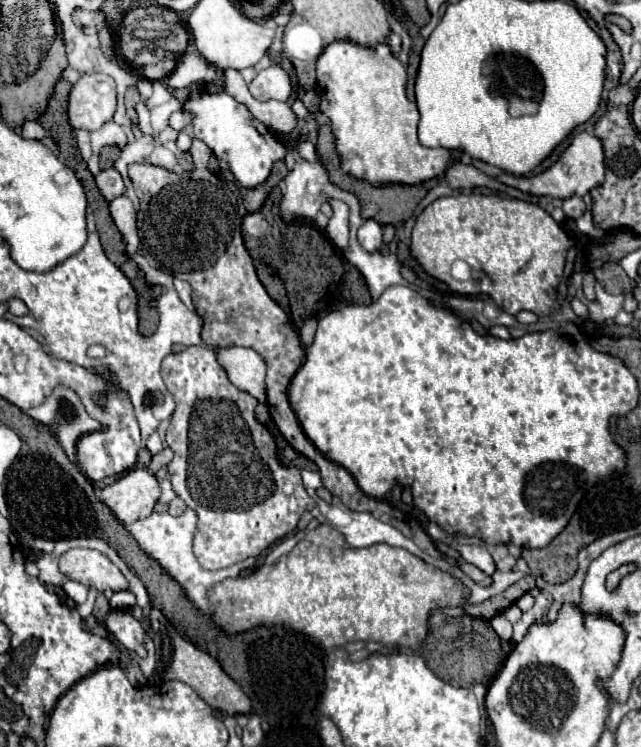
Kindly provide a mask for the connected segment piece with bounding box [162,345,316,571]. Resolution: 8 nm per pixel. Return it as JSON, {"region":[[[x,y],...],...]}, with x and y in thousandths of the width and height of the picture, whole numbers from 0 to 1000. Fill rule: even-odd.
{"region":[[[324,462],[293,465],[284,473],[262,475],[253,483],[253,507],[275,537],[259,580],[259,593],[271,604],[271,614],[262,620],[262,633],[278,665],[309,689],[303,743],[312,756],[331,764],[359,759],[371,751],[406,743],[427,724],[456,714],[471,687],[487,684],[493,673],[471,649],[468,628],[437,622],[424,582],[396,558],[402,537],[359,513],[349,491],[337,483],[337,473]]]}

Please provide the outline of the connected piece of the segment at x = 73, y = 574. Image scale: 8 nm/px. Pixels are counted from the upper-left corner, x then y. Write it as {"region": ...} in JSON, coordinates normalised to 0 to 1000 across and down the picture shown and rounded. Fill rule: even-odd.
{"region":[[[109,735],[94,746],[94,764],[106,775],[115,775],[134,786],[147,786],[153,791],[197,788],[200,780],[187,762],[156,738],[150,735]]]}

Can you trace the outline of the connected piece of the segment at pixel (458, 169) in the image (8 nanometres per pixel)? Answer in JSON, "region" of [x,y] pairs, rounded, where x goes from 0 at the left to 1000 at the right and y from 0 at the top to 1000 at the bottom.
{"region":[[[708,218],[696,229],[696,242],[705,253],[733,253],[733,250],[764,250],[771,256],[786,256],[786,248],[777,245],[774,240],[761,237],[739,221],[724,221],[724,218]]]}

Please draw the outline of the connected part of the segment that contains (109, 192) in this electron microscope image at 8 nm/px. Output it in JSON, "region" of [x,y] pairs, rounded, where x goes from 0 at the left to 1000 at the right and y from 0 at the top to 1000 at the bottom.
{"region":[[[162,226],[162,229],[156,229],[150,234],[150,248],[153,248],[153,253],[156,253],[156,258],[162,261],[165,269],[175,269],[175,266],[193,261],[193,256],[197,256],[190,234],[181,226]]]}

